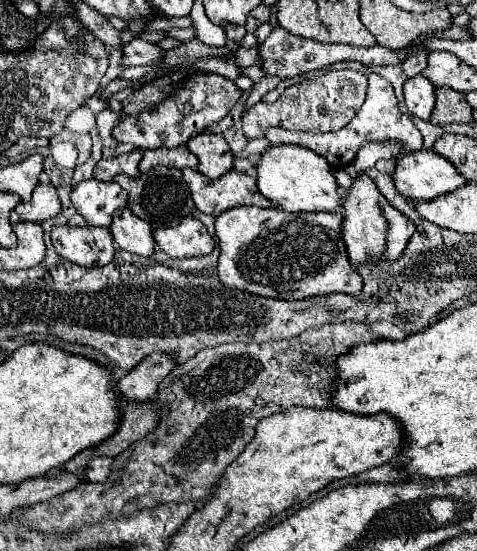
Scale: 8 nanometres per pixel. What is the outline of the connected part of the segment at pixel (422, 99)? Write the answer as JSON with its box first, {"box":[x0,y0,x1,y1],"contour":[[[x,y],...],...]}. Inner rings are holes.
{"box":[403,75,435,121],"contour":[[[415,75],[411,79],[405,81],[403,85],[403,95],[405,95],[405,103],[407,109],[421,117],[423,121],[427,121],[431,117],[433,105],[435,105],[435,87],[431,85],[431,81],[423,75]]]}

